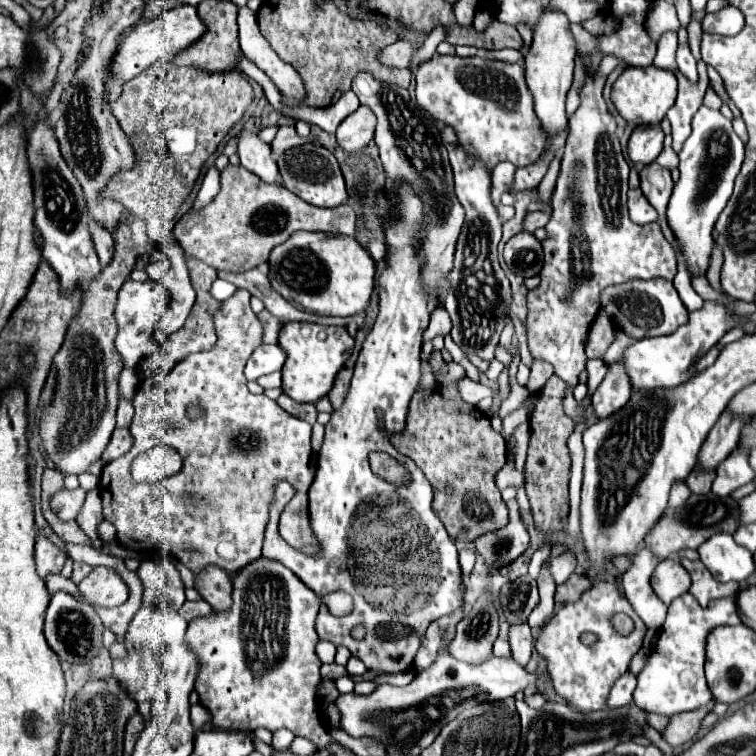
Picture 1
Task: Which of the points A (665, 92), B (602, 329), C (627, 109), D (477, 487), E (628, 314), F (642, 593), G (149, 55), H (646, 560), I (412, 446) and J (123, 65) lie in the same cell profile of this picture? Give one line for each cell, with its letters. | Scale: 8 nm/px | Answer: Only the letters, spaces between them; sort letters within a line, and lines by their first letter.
A C
B
D I
E
F H
G J

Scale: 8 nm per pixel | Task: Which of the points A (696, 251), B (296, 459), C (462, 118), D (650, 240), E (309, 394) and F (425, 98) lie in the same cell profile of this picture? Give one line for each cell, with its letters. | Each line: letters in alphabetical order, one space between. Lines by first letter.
A
B
C F
D
E

